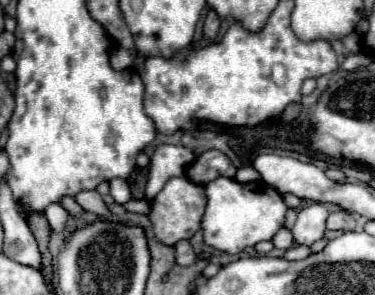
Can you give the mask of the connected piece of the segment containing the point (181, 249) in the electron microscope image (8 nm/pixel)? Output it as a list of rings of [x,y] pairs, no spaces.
[[[181,240],[181,242],[175,244],[175,262],[179,266],[191,266],[197,260],[199,260],[199,256],[195,254],[195,250],[193,250],[189,240]]]

